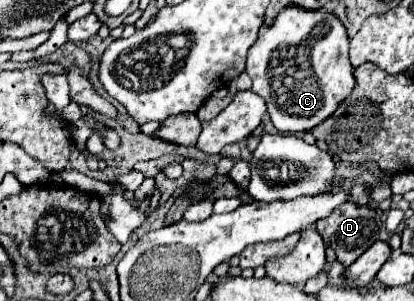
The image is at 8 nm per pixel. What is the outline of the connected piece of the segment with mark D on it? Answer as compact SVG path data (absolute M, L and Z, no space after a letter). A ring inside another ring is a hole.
M345 202L333 210L331 216L317 222L317 232L323 236L325 244L335 250L337 258L345 266L351 266L373 242L377 242L381 218L367 206Z

